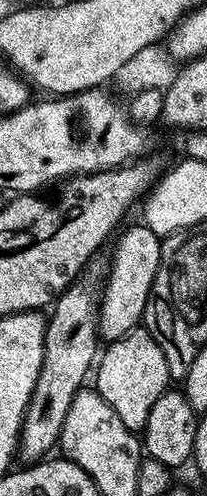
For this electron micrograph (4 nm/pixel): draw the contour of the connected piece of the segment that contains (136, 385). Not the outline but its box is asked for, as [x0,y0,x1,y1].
[95,327,171,433]

